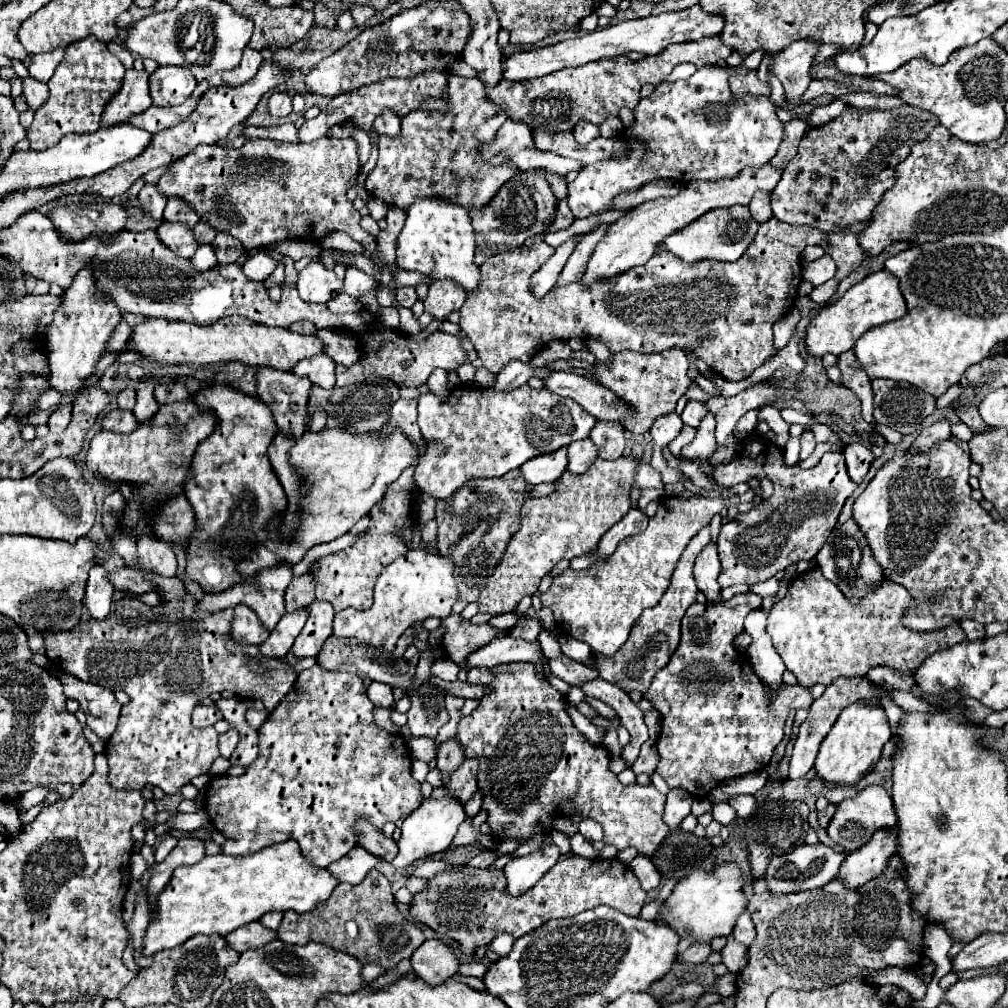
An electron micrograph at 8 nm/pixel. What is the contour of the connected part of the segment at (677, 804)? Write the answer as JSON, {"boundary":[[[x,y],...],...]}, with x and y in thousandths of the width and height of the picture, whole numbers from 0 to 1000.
{"boundary":[[[669,782],[663,786],[663,794],[661,794],[661,806],[659,806],[659,815],[671,823],[675,821],[677,813],[685,808],[685,800],[687,800],[688,792],[687,788],[683,788],[677,782]]]}

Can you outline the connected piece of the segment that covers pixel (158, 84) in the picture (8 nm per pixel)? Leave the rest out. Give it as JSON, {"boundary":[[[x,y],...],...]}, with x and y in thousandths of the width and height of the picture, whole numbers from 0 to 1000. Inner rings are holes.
{"boundary":[[[157,65],[149,73],[149,95],[153,105],[177,105],[190,89],[194,79],[188,77],[188,69],[179,65]]]}

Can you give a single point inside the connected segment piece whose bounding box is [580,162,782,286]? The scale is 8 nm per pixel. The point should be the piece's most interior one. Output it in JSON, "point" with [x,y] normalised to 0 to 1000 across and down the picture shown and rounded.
{"point":[624,240]}

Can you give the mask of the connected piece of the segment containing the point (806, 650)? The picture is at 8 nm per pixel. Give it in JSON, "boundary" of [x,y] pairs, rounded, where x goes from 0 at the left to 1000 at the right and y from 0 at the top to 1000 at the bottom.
{"boundary":[[[806,563],[798,569],[792,569],[784,577],[780,591],[766,601],[766,605],[762,609],[760,625],[766,633],[770,647],[778,655],[780,663],[792,673],[792,679],[796,679],[800,683],[804,683],[808,679],[821,681],[823,677],[827,677],[827,673],[833,673],[833,671],[857,671],[867,661],[883,661],[891,667],[911,665],[911,661],[927,647],[933,647],[935,643],[942,643],[946,639],[956,637],[958,631],[956,631],[952,619],[948,619],[948,617],[944,617],[942,621],[938,621],[931,627],[923,627],[923,629],[909,629],[909,627],[897,623],[895,609],[901,603],[901,599],[905,599],[905,591],[897,581],[875,575],[875,581],[865,583],[863,589],[851,601],[847,601],[837,593],[837,589],[831,585],[831,581],[827,581],[823,575],[819,575],[815,571],[813,563]]]}

